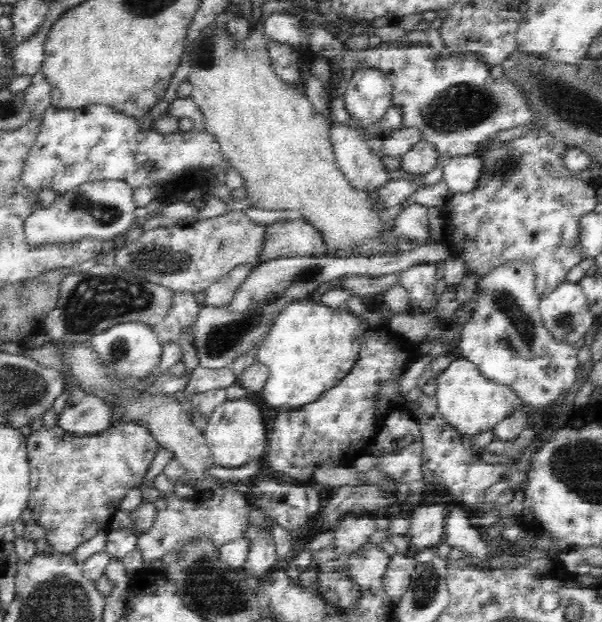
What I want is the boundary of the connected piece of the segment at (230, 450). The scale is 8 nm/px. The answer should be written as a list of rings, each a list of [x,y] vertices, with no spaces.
[[[225,399],[208,413],[207,425],[203,430],[206,447],[212,459],[222,467],[240,467],[259,457],[266,456],[268,436],[262,422],[262,405],[248,399]]]

